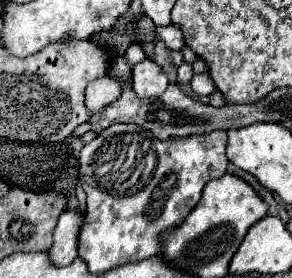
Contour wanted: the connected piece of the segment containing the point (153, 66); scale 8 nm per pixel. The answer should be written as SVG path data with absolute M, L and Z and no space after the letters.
M145 58L133 68L133 90L141 98L157 98L167 88L167 76L157 66L157 62Z

